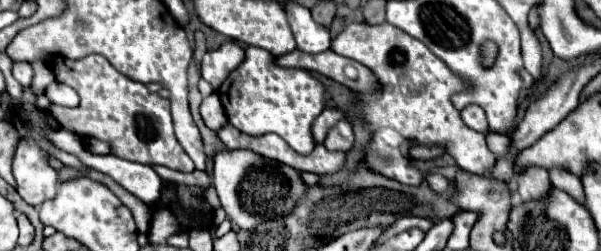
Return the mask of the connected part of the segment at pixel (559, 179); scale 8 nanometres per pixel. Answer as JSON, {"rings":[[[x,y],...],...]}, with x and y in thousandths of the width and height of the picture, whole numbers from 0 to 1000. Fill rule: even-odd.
{"rings":[[[915,669],[912,701],[915,701],[915,725],[922,725],[925,749],[945,765],[948,781],[955,781],[955,797],[972,813],[968,805],[968,725],[965,725],[965,709],[958,693],[952,693],[942,669]]]}

